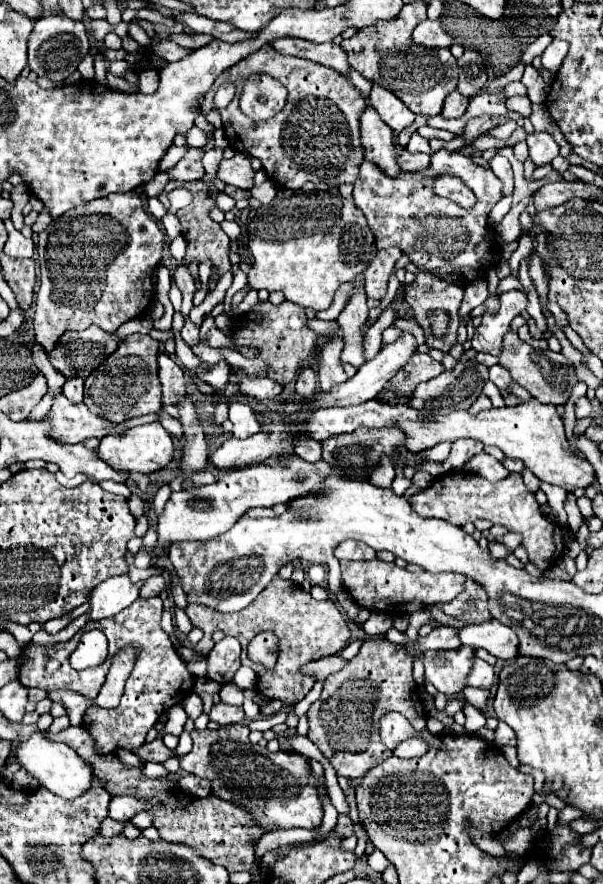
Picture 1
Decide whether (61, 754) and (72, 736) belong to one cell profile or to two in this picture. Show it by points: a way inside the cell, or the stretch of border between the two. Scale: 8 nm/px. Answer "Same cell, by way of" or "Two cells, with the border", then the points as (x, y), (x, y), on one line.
Two cells, with the border (45, 733), (51, 741), (64, 743), (67, 747), (71, 747), (75, 753), (78, 753), (87, 763), (90, 763), (94, 777)

